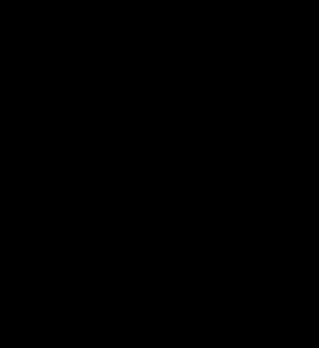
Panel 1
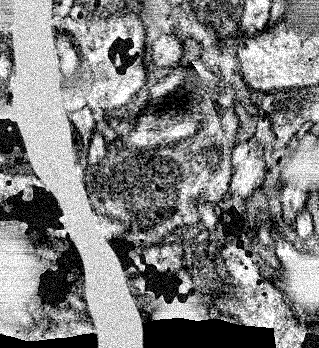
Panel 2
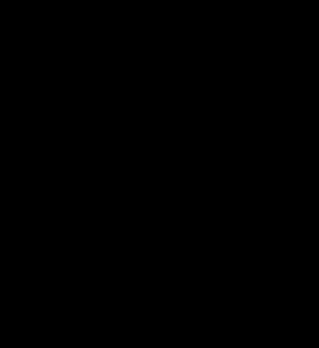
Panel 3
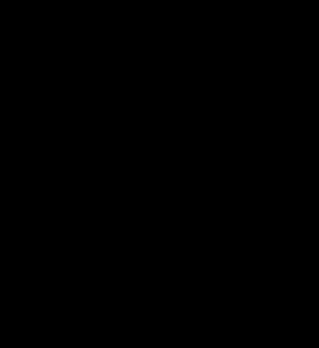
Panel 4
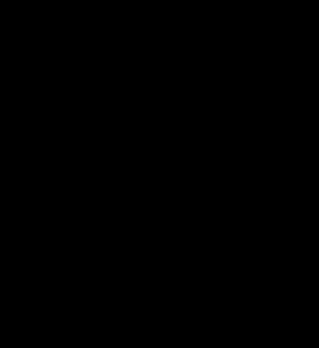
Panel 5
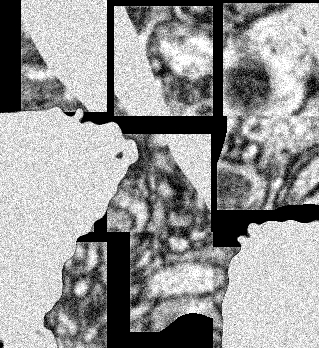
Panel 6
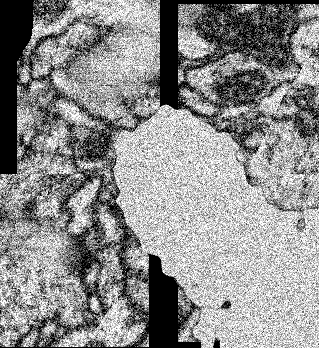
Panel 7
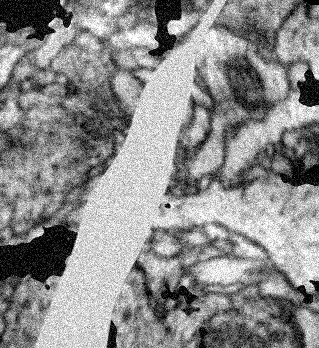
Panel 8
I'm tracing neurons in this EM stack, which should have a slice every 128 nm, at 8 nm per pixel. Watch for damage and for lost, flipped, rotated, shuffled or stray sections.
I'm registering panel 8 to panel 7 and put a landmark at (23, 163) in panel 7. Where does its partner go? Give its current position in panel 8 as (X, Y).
(1, 163)

